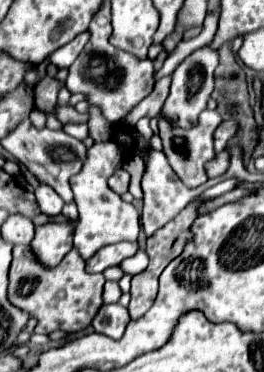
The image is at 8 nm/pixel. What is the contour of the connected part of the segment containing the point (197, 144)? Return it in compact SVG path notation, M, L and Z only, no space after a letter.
M208 109L200 114L200 121L195 129L183 130L178 126L174 126L174 124L170 124L166 118L158 118L160 138L162 138L162 146L164 146L162 152L166 154L170 166L178 174L178 178L190 188L196 188L196 186L200 186L200 184L204 184L208 180L204 164L216 156L214 144L212 144L212 134L214 134L214 130L218 128L220 122L222 122L222 116L216 110Z

